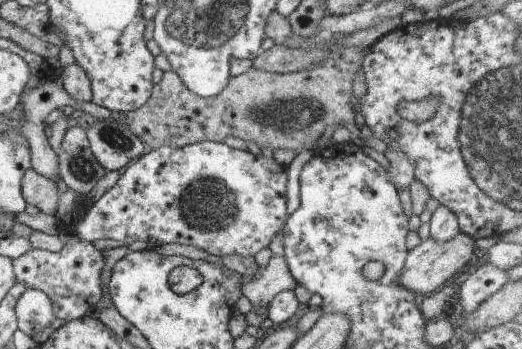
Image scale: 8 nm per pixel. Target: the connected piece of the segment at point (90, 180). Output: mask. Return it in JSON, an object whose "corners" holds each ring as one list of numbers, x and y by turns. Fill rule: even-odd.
{"corners":[[79,126,66,130,57,151,59,174,78,196,88,194,107,172,94,157,86,130]]}

